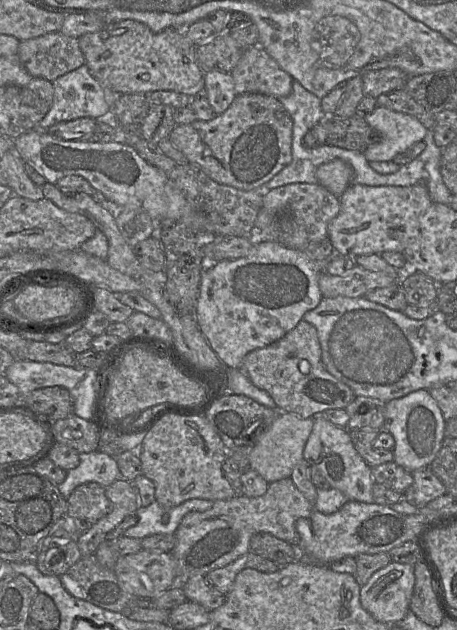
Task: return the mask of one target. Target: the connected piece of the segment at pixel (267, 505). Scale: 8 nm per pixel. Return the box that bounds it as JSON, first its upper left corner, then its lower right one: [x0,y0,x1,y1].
[172,478,314,588]

